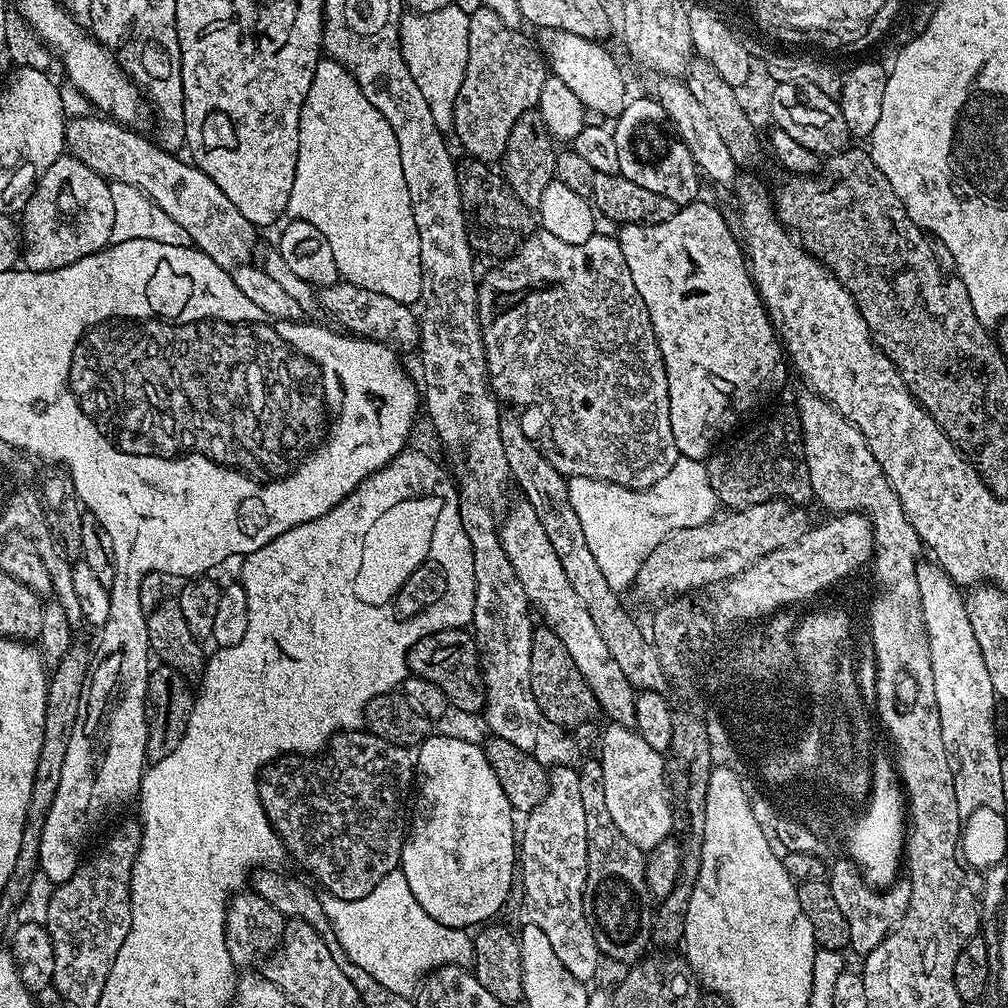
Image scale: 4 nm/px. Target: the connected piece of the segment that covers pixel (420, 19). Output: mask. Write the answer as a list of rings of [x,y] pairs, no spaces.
[[[450,2],[437,12],[408,14],[401,19],[400,49],[404,52],[405,60],[414,62],[414,75],[420,88],[433,88],[436,92],[448,92],[449,97],[456,97],[468,65],[468,17],[458,10],[455,2]]]

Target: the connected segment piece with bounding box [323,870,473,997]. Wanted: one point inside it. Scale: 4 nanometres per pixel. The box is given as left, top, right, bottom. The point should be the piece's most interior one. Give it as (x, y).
(386, 932)

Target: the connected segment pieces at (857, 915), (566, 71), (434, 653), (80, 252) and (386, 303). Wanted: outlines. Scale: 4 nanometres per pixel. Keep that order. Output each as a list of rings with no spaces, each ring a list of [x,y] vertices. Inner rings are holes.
[[[842,858],[833,868],[831,865],[826,879],[830,890],[834,890],[834,899],[838,901],[838,906],[846,918],[846,926],[850,926],[851,951],[867,954],[904,921],[912,893],[912,883],[907,878],[897,879],[887,890],[877,890],[863,881],[859,870],[850,859]]]
[[[541,28],[535,33],[535,43],[538,45],[551,75],[557,80],[566,82],[578,102],[584,104],[589,113],[597,112],[600,116],[615,118],[623,110],[630,93],[624,85],[624,76],[619,68],[606,55],[604,46],[595,40],[578,38],[578,34],[566,34],[562,30]]]
[[[464,628],[442,630],[438,634],[430,634],[413,646],[408,655],[408,671],[413,676],[426,678],[426,682],[434,682],[442,694],[446,694],[449,705],[460,712],[484,711],[484,669],[482,653],[476,637]]]
[[[65,154],[60,156],[55,162],[40,175],[40,181],[33,188],[31,196],[24,201],[22,209],[22,217],[24,216],[24,224],[19,225],[22,237],[22,264],[27,271],[45,272],[46,270],[58,270],[62,266],[70,266],[70,262],[78,262],[82,258],[86,258],[90,254],[100,252],[108,247],[112,239],[112,231],[114,230],[114,198],[110,198],[110,183],[103,176],[97,174],[94,170],[90,170],[77,156]]]
[[[341,279],[329,288],[321,288],[318,300],[338,323],[341,329],[359,334],[370,340],[391,342],[397,349],[415,349],[420,343],[420,321],[417,313],[407,304],[394,302],[387,294],[378,294],[378,290],[366,290],[362,286]],[[344,327],[344,328],[343,328]],[[393,340],[393,341],[392,341]]]

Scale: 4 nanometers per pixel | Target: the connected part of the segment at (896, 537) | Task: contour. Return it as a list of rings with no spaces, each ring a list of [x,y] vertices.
[[[811,390],[801,394],[800,401],[794,404],[794,410],[800,415],[813,497],[817,501],[820,499],[832,514],[867,514],[872,521],[877,548],[882,548],[884,544],[886,548],[894,548],[888,550],[890,554],[900,552],[896,548],[904,548],[906,554],[914,552],[919,536],[912,536],[915,532],[912,523],[906,518],[900,500],[894,494],[882,466],[878,466],[878,458],[874,458],[862,433],[830,401],[823,400]]]

